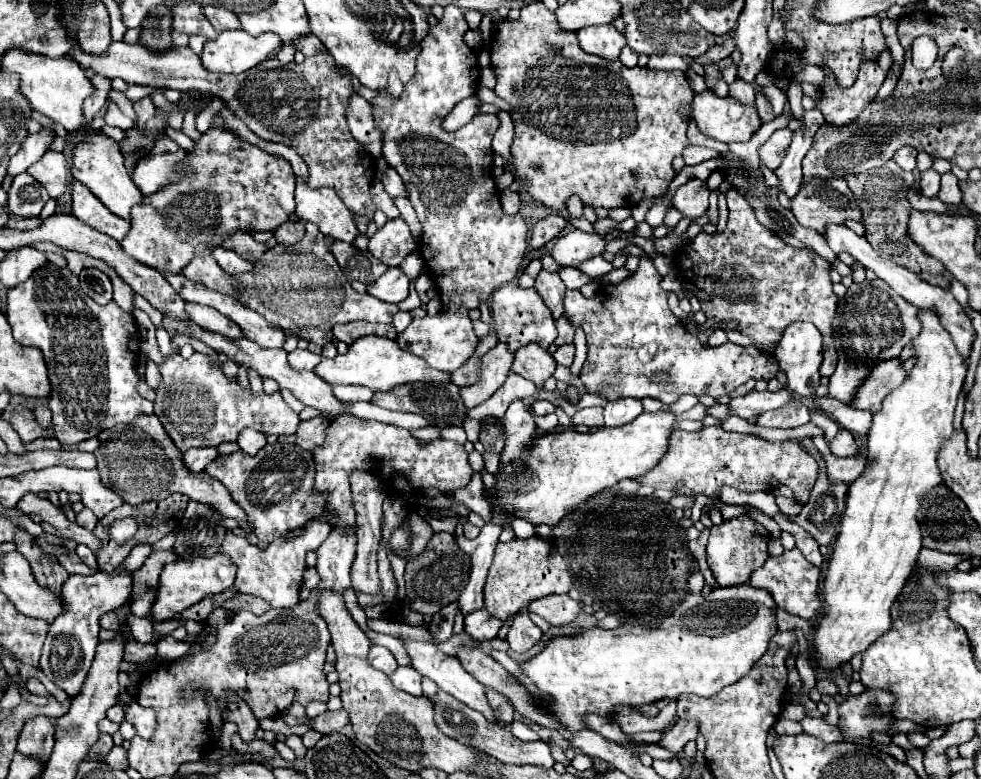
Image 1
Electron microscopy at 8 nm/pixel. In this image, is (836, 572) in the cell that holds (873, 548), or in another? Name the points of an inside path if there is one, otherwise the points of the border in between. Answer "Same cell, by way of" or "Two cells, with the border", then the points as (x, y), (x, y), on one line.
Same cell, by way of (853, 559)

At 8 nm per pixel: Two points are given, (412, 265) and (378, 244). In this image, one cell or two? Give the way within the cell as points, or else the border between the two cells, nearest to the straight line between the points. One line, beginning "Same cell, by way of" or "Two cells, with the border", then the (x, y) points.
Two cells, with the border (401, 266), (402, 260), (406, 258), (408, 254), (411, 254), (412, 252), (417, 252)

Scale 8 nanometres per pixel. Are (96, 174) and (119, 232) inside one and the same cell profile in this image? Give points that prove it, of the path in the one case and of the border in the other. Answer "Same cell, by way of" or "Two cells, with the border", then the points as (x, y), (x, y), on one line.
Two cells, with the border (73, 179), (79, 180), (83, 185), (86, 185), (89, 191), (115, 215), (130, 222)

